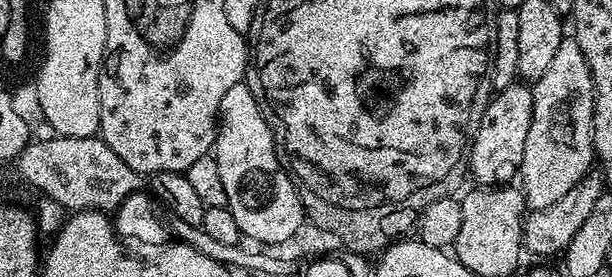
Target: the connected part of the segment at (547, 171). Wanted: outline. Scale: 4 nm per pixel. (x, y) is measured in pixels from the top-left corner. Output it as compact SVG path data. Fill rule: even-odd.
M573 35L563 36L551 65L532 88L532 127L528 127L528 140L524 142L520 188L530 209L543 209L552 207L556 199L564 199L596 161L592 73Z

